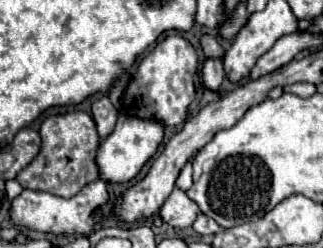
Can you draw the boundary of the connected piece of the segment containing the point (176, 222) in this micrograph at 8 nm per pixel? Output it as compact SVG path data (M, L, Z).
M175 187L171 191L171 195L167 197L167 201L163 203L159 215L171 227L183 229L183 227L189 227L195 221L195 217L199 215L199 207L187 197L185 191Z

